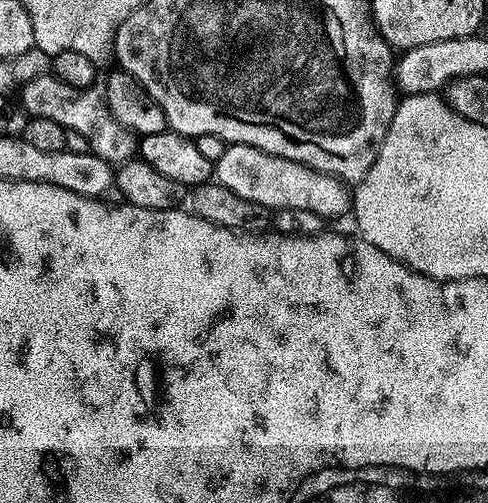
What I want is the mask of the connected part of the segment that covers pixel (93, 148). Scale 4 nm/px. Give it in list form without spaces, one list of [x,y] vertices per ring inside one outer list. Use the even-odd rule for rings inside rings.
[[[54,75],[38,77],[21,90],[28,118],[53,119],[61,128],[79,131],[88,140],[90,152],[112,163],[130,161],[137,153],[137,137],[113,117],[98,88],[78,89],[61,83]]]

